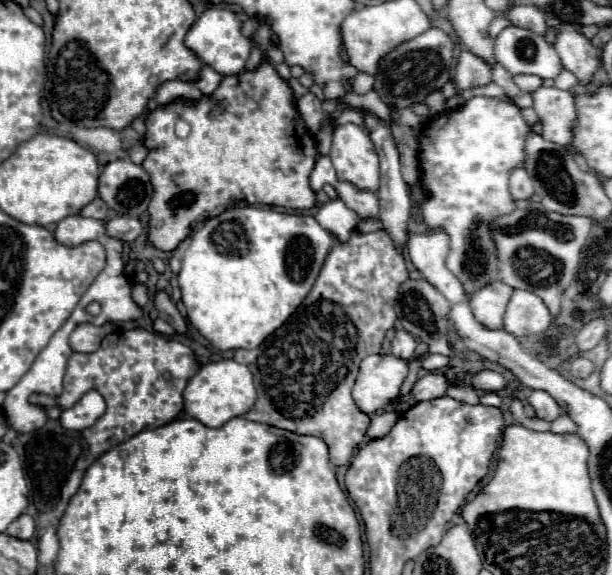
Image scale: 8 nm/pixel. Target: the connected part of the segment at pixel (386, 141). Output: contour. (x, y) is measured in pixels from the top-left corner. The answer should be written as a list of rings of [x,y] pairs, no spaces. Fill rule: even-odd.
[[[366,116],[364,120],[366,130],[370,132],[370,138],[376,146],[376,152],[380,154],[380,186],[378,186],[378,202],[380,202],[380,218],[384,224],[384,230],[394,236],[394,242],[404,246],[406,236],[408,236],[408,218],[410,218],[410,196],[406,192],[406,182],[400,174],[400,160],[398,160],[398,150],[394,146],[394,138],[388,128],[382,126],[382,122],[374,116]]]

